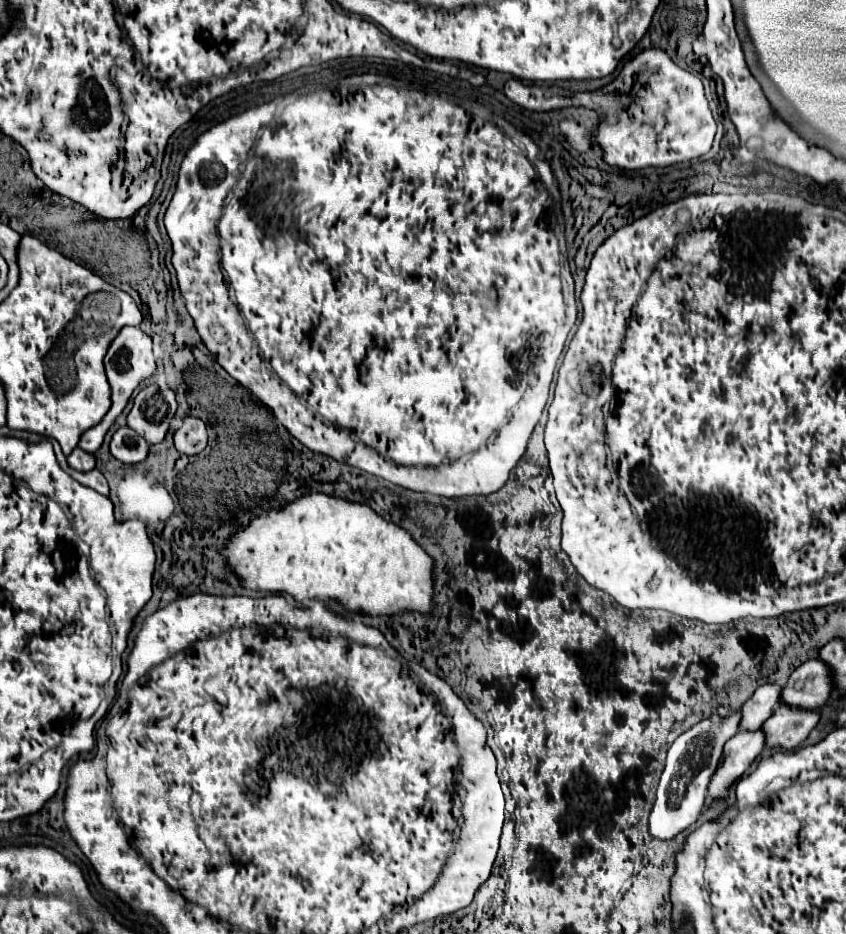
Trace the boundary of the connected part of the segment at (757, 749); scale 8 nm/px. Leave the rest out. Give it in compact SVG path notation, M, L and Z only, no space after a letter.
M762 729L738 731L732 739L728 739L728 743L724 745L720 765L710 781L708 801L724 799L728 787L746 773L746 769L764 751L764 747L766 747L766 733Z

